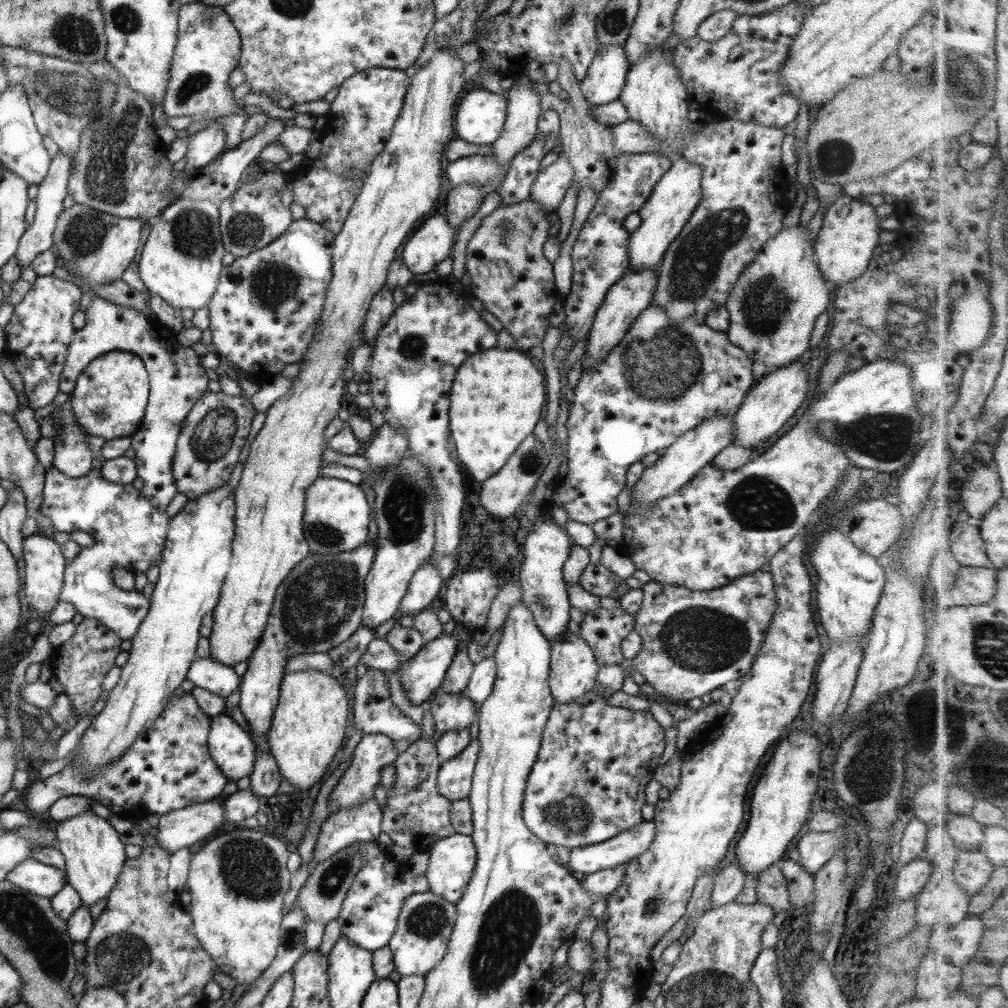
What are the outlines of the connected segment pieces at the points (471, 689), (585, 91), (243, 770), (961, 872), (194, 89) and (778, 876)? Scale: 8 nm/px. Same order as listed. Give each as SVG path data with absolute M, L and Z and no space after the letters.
M484 657L471 668L471 674L465 688L465 695L476 706L489 696L496 676L496 668L492 657Z
M622 46L600 48L579 82L579 91L588 106L597 107L617 99L625 84L627 69Z
M228 714L210 719L206 744L209 756L227 782L237 782L237 779L249 776L253 771L255 746L252 739Z
M960 852L954 876L957 884L972 897L989 882L994 869L986 852Z
M194 3L180 6L177 39L169 67L169 81L161 107L169 118L209 121L241 112L227 82L240 58L240 37L221 7Z
M781 859L776 860L754 878L756 900L771 906L773 914L779 911L792 910L788 900L786 880L779 869L780 866Z

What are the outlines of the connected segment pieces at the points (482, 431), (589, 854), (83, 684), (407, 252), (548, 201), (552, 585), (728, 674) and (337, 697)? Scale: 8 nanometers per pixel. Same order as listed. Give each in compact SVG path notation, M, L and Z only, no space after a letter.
M493 347L476 352L463 360L454 374L450 392L448 432L457 448L460 463L473 479L483 483L505 465L517 444L531 434L533 426L541 418L546 393L546 387L543 388L543 376L527 356L514 350L497 350Z
M643 821L629 830L625 830L601 843L583 845L569 850L569 862L565 866L578 877L587 873L594 873L609 867L616 867L635 859L647 850L655 837L655 824L652 821Z
M86 618L76 625L75 632L65 642L59 646L53 647L51 654L49 654L49 661L51 662L51 676L55 677L61 683L61 692L67 696L71 701L71 708L76 715L76 720L85 718L87 713L91 714L91 707L101 698L101 680L105 673L115 666L115 656L121 652L119 644L122 640L111 630L107 629L105 625L93 618Z
M444 214L425 219L401 248L401 262L413 276L434 270L453 246L453 232Z
M559 154L551 165L546 166L543 172L535 176L527 199L535 201L539 209L543 207L543 211L553 212L569 188L571 176L573 176L573 169L567 157Z
M540 513L535 525L531 525L530 529L532 532L523 544L523 560L518 572L520 603L529 610L533 623L537 625L543 637L551 641L567 633L570 605L566 594L566 584L562 577L562 568L569 555L571 542L564 530L556 526L549 515L543 516Z
M759 569L739 576L729 584L709 591L693 591L647 581L642 590L640 608L633 615L633 631L641 636L641 649L629 666L637 670L658 694L670 696L682 702L720 691L725 682L737 680L748 673L755 655L759 653L761 641L767 633L767 625L775 613L773 576Z
M299 671L283 675L279 700L266 731L269 753L275 758L282 780L295 791L304 791L321 782L321 776L335 752L341 748L347 726L347 696L345 690L329 673Z

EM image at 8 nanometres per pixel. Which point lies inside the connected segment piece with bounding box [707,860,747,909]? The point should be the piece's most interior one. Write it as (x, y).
(728, 882)

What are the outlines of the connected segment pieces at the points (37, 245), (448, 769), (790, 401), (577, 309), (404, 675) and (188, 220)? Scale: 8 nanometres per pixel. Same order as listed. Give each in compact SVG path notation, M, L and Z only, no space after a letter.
M59 151L53 159L50 159L50 164L46 172L46 176L43 176L43 180L37 185L37 193L34 199L35 201L35 212L34 219L31 225L27 227L23 234L20 236L18 247L15 252L14 258L16 259L17 265L21 270L31 265L31 262L44 250L52 249L53 239L53 228L55 226L55 220L59 216L59 212L63 210L61 204L62 200L67 196L67 182L69 178L69 168L71 168L71 161L69 156Z
M475 739L459 755L440 763L435 785L439 794L449 802L468 797L477 754L479 742Z
M798 359L765 373L755 381L745 395L745 400L733 415L733 427L735 427L733 443L756 453L757 445L761 446L764 440L777 432L787 422L787 418L799 408L801 402L805 400L806 392L807 370Z
M617 153L615 172L609 183L596 194L597 200L571 248L571 288L562 307L566 316L563 322L567 325L567 333L573 337L573 344L578 340L585 340L607 289L627 271L629 233L623 228L624 218L631 212L637 212L645 204L647 197L651 196L651 189L670 166L671 161L657 153Z
M439 633L397 669L399 682L407 702L418 706L427 700L445 678L445 673L457 653L457 634Z
M179 197L151 221L151 230L137 264L139 278L149 294L157 295L171 308L203 308L215 294L221 258L225 254L219 227L218 205L207 200Z

